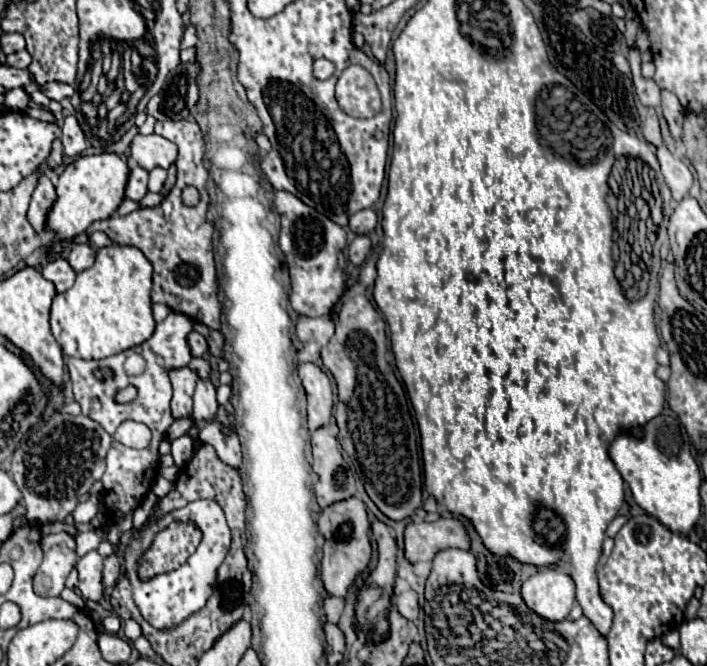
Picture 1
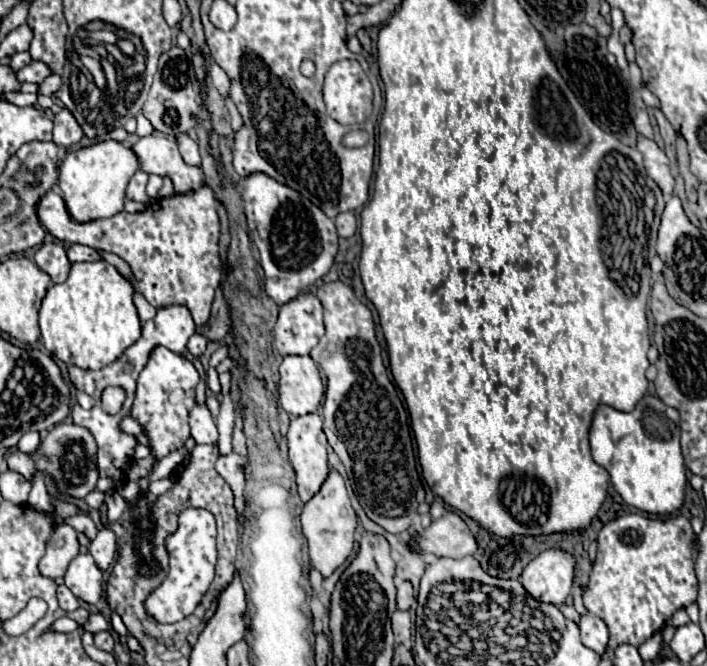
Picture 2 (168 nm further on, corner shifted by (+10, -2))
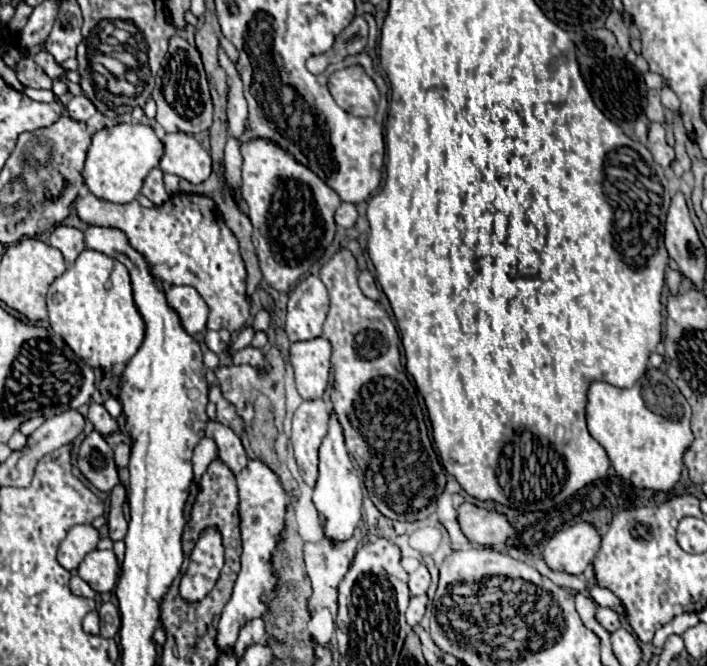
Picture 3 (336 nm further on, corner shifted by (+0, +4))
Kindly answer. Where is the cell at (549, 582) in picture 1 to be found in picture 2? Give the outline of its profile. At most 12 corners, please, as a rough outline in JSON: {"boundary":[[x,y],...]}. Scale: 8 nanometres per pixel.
{"boundary":[[548,548],[520,582],[536,600],[560,606],[572,590],[570,552]]}

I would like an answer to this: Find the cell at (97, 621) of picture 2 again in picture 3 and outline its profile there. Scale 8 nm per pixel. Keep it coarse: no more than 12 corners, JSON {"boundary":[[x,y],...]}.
{"boundary":[[96,610],[88,612],[82,628],[88,634],[98,634],[100,622]]}

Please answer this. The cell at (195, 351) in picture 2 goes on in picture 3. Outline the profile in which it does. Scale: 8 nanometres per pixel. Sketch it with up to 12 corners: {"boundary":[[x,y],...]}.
{"boundary":[[208,330],[204,342],[220,354],[230,346],[228,330]]}

